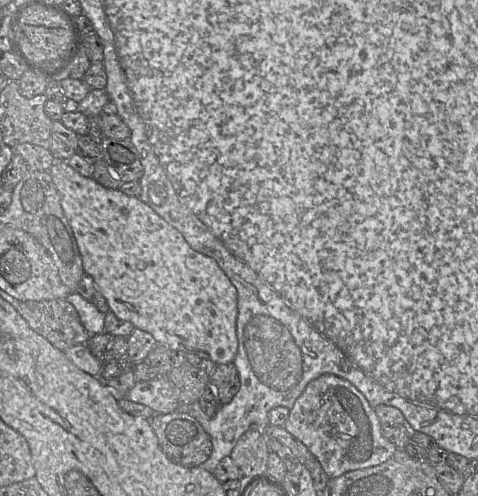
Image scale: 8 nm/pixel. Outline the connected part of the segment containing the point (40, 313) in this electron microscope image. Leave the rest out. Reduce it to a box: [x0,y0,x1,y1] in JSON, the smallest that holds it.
[16,299,91,351]

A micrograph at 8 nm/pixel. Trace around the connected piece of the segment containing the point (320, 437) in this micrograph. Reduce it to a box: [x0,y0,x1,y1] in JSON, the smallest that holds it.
[284,374,397,479]

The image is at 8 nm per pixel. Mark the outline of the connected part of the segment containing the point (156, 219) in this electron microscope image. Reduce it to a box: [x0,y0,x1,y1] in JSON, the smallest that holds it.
[49,160,238,365]

